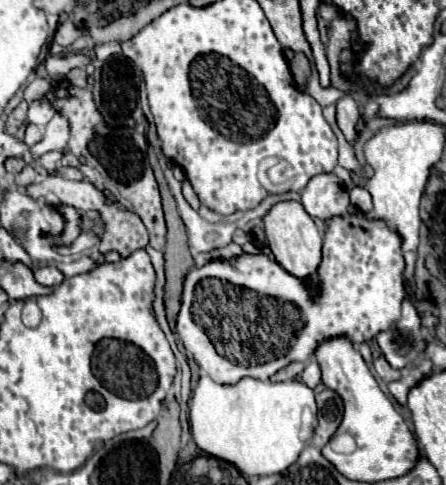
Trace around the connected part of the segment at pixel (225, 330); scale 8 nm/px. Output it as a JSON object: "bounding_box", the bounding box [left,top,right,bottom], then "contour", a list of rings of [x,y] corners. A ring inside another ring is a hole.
{"bounding_box":[177,209,407,385],"contour":[[[351,209],[345,217],[327,221],[323,235],[323,257],[317,273],[309,279],[293,277],[277,265],[269,255],[247,255],[233,259],[213,259],[203,267],[193,267],[183,281],[181,311],[177,315],[177,335],[195,359],[195,363],[217,383],[233,385],[243,377],[267,381],[279,369],[295,361],[313,357],[317,345],[333,337],[347,337],[353,345],[373,341],[377,333],[397,325],[401,303],[407,297],[403,279],[405,259],[401,251],[401,235],[385,221]],[[317,285],[317,291],[311,289]]]}

